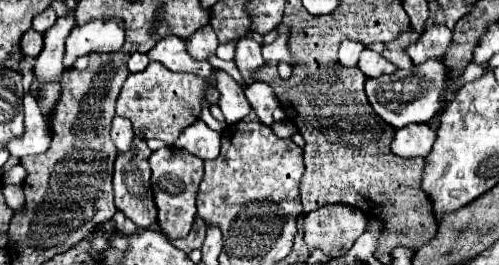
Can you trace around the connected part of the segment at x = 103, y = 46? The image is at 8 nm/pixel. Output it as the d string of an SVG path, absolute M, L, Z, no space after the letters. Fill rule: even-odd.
M92 20L86 26L74 26L66 38L66 68L72 68L78 56L90 52L116 52L124 44L124 30L118 20Z

